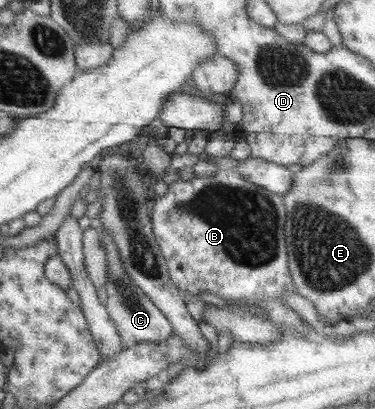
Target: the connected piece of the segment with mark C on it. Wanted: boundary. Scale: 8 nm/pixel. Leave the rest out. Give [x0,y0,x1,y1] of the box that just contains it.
[102,230,174,347]

